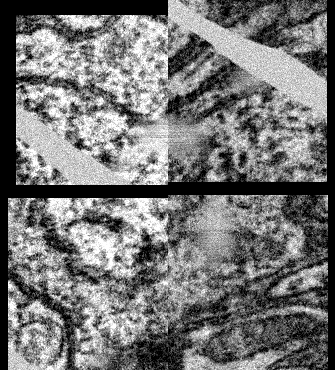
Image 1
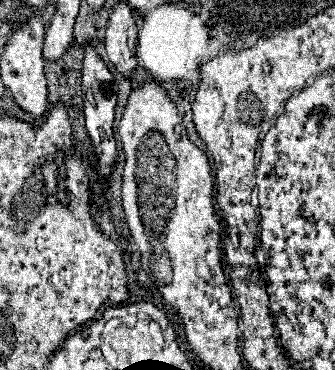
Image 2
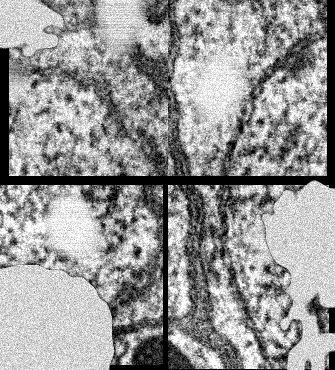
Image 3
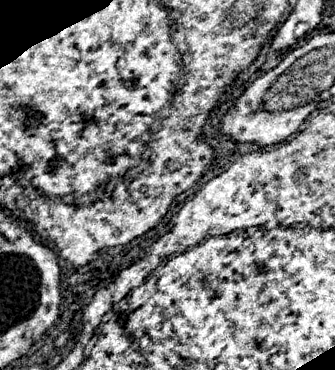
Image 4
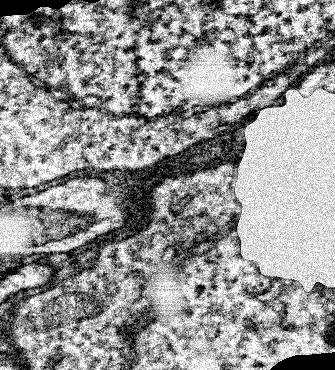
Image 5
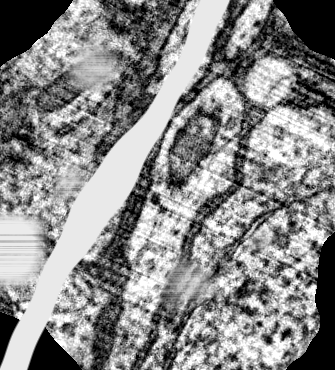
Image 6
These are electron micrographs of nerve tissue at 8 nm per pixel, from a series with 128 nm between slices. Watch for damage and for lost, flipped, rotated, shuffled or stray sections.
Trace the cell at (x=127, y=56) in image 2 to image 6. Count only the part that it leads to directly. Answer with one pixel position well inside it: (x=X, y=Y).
(x=251, y=21)

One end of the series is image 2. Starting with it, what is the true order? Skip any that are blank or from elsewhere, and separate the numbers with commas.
2, 6, 1, 5, 4, 3

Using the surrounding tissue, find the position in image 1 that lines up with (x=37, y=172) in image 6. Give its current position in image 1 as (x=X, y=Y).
(x=113, y=270)

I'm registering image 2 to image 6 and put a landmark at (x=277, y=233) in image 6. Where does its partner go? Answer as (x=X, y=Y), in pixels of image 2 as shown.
(x=274, y=157)

